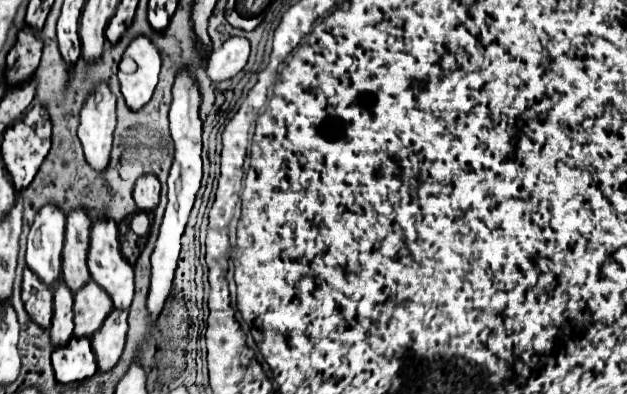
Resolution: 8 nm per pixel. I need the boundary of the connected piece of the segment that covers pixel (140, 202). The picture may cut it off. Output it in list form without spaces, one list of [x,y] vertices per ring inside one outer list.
[[[152,174],[142,176],[136,182],[136,188],[134,188],[134,200],[136,200],[138,210],[142,210],[142,212],[156,210],[158,200],[160,200],[160,182],[158,182],[158,178],[152,176]]]

